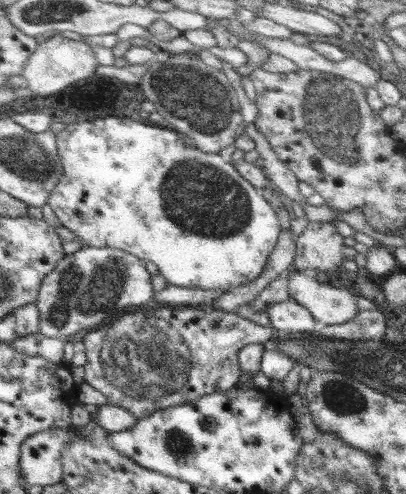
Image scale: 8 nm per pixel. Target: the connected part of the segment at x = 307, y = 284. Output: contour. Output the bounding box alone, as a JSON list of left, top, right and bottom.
[285,268,359,325]

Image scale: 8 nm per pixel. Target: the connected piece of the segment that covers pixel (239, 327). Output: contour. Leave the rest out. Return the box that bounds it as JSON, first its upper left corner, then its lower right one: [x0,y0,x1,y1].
[81,307,290,419]

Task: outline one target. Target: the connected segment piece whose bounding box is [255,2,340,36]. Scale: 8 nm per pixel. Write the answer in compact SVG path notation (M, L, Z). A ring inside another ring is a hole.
M264 2L255 14L256 17L268 18L276 24L282 24L290 28L293 32L307 34L309 36L338 36L340 28L330 22L328 18L308 12L308 10L298 10L290 6L280 6L280 4L270 4Z

